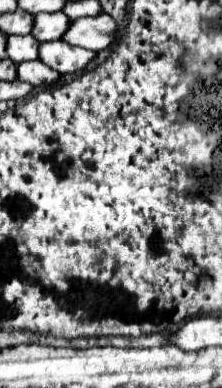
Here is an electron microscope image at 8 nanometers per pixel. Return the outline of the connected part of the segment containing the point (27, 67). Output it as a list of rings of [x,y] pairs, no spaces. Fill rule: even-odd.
[[[30,60],[30,62],[18,64],[18,80],[28,82],[34,88],[48,88],[58,80],[58,76],[60,76],[58,72],[54,72],[40,60],[34,60],[34,62]]]

